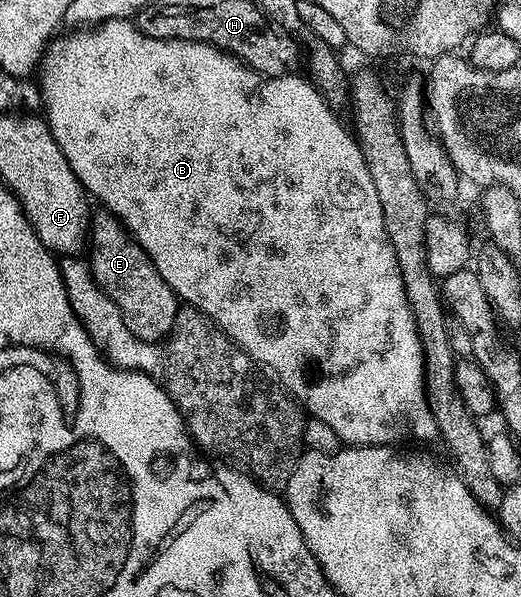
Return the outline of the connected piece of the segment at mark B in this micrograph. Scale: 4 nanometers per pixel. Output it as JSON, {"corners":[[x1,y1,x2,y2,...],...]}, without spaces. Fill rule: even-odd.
{"corners":[[130,19,126,20,107,20,104,24,96,24,86,30,71,30,66,33,68,36,62,34,56,35,51,43,47,45,42,59,39,61,37,69,37,77,39,76,39,92,43,95,43,108,47,111,45,115,45,123,51,129,53,138,56,139,57,146,60,147,61,154,68,159,69,166,72,167,73,174,77,176,83,184,83,188,87,194,90,194,94,199,99,199,104,209,112,212,113,215,123,223,124,228,131,233,131,237,142,246,145,254,153,262,153,266,157,270,157,274,167,276,167,280,171,280,171,284,175,284,175,288,179,288,179,292,183,292,183,296,187,296,187,300,195,300,195,304,199,304,199,308,207,308,207,312,211,312,211,316,215,316,221,324,235,339,239,340,240,344,246,344,247,348,259,357,263,363,268,363,270,369,275,373,280,382,285,381,285,352,289,352,289,362,293,356,293,344,307,344,309,340,301,340,301,338,331,338,331,340,311,340,309,346,317,346,317,356,321,354,331,354,335,350,337,356,345,358,345,378,349,378,347,382,355,384,353,394,347,396,345,400,339,400,339,404,310,404,307,407,308,413,312,417,315,416,320,420,318,423,324,429,328,428,337,439,343,440,344,445,358,446,360,448,368,448,369,446,377,446,382,444,384,446,402,445,412,438,412,436,431,436,434,432,432,427,431,416,428,416,427,409,423,408,424,402,427,400,427,390,423,383,423,343,419,337,419,331,415,325,415,315,407,301,407,294,405,286,403,285,403,272,399,269,399,262,397,254,393,250,393,246,387,237,385,230,385,218,381,210,381,198,377,198,377,186,373,186,373,178,367,169,367,159,363,157,363,149,359,147,358,141,354,135,343,126,342,122,338,120,337,112,327,104,327,100,315,88,314,83,310,79,304,78,302,80,299,74,292,74,290,76,268,76,261,78,258,72,248,68,247,65,242,64,237,57,232,56,230,52,223,52,220,48,215,48,212,44,202,44,200,40,162,40,157,37,146,36,140,30,135,22],[265,314,273,314,278,316,281,320,281,328,279,332,265,334,265,324,263,322]]}

